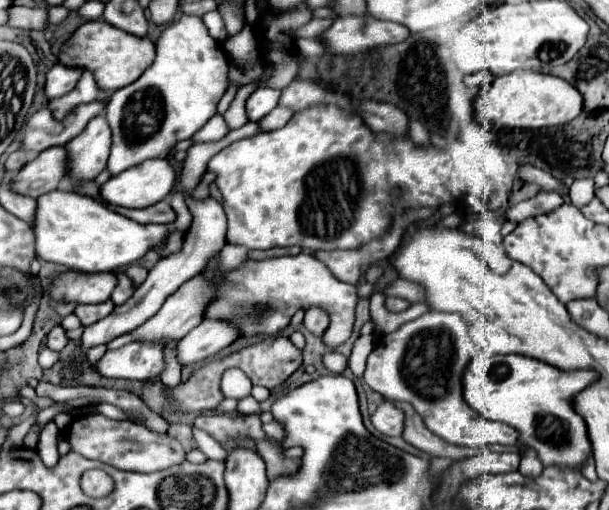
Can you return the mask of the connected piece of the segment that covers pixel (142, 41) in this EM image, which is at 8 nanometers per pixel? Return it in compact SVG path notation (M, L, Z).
M86 21L62 45L58 61L66 63L68 67L82 67L94 71L94 77L98 79L98 83L102 83L102 87L116 91L124 85L134 83L152 65L154 51L156 47L148 37L134 37L126 31L112 27L106 21Z

